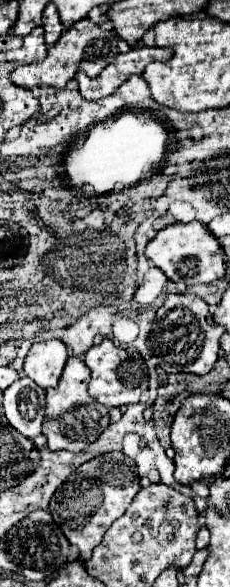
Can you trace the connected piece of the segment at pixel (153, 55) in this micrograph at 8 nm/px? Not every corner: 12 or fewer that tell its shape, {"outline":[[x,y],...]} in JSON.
{"outline":[[132,47],[98,77],[78,71],[84,99],[112,95],[150,61],[168,61],[172,49]]}

